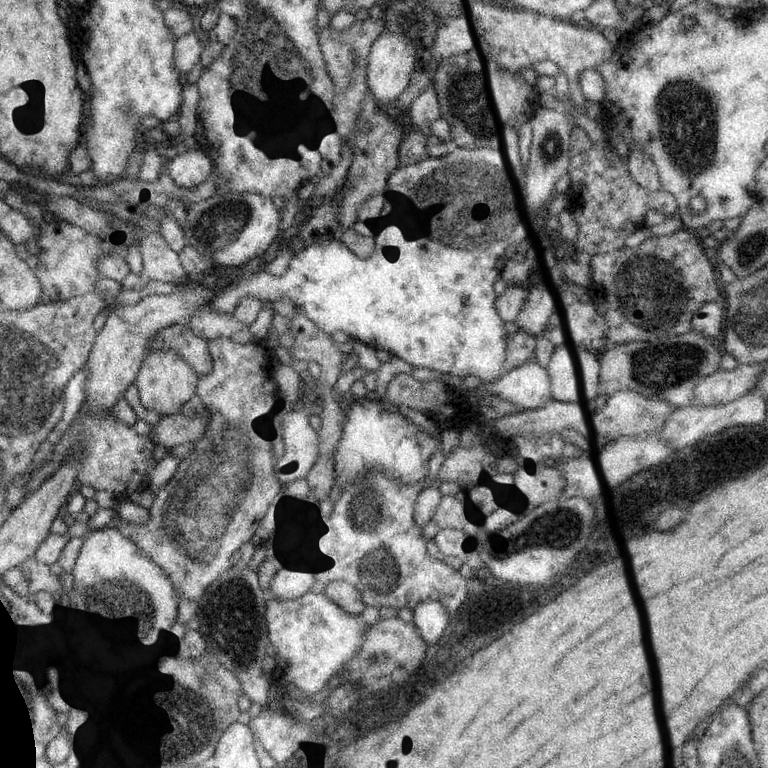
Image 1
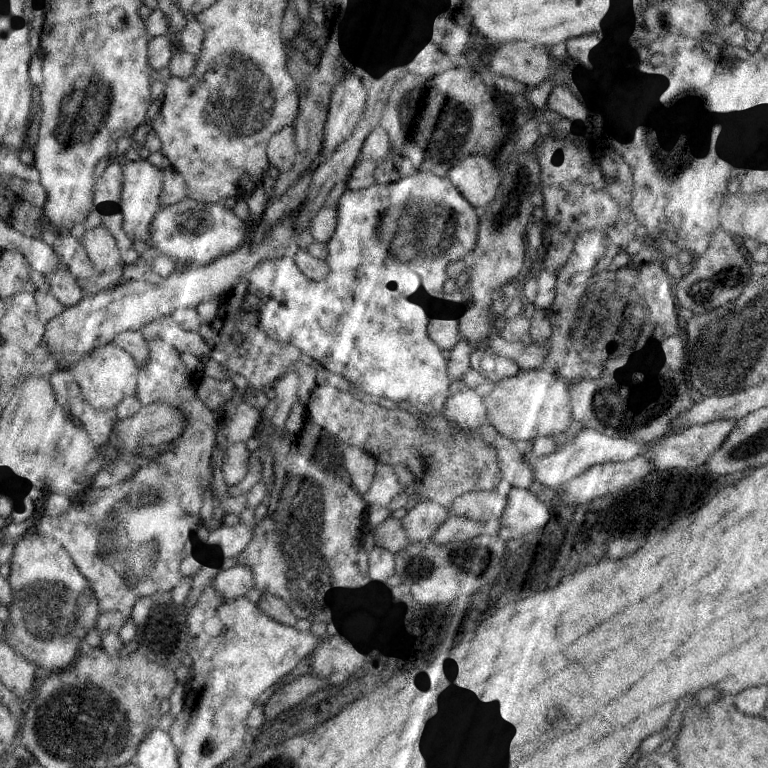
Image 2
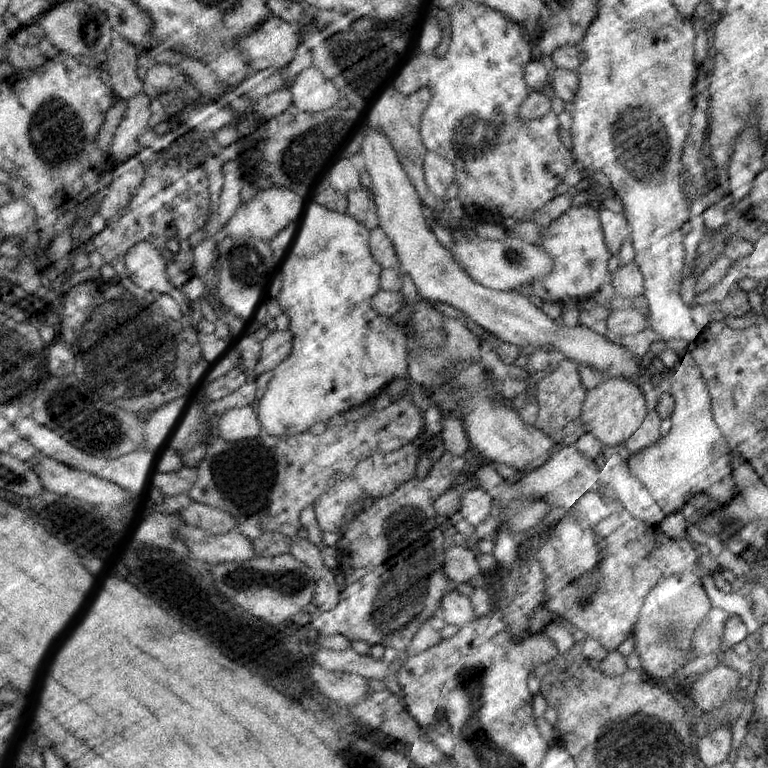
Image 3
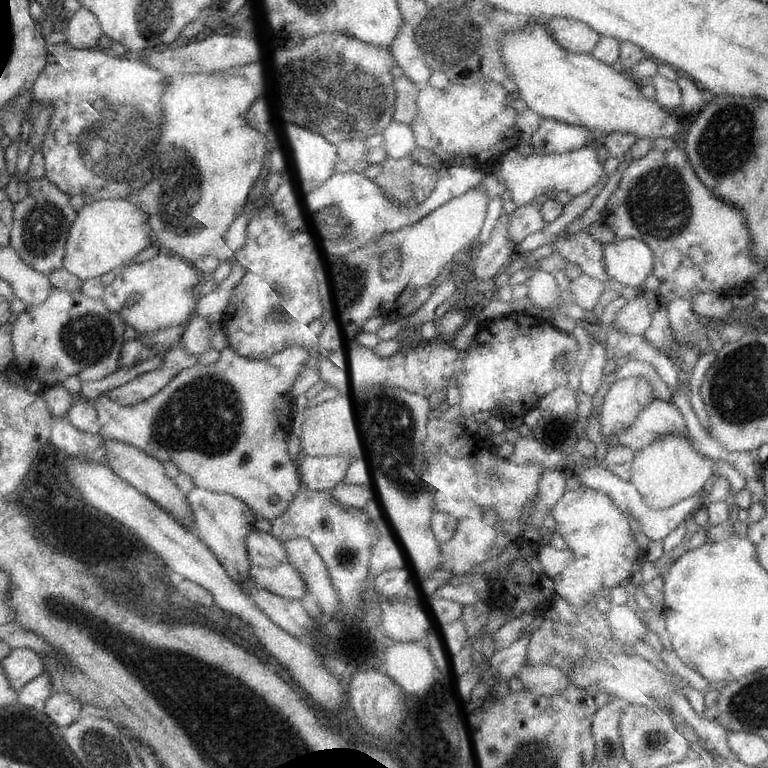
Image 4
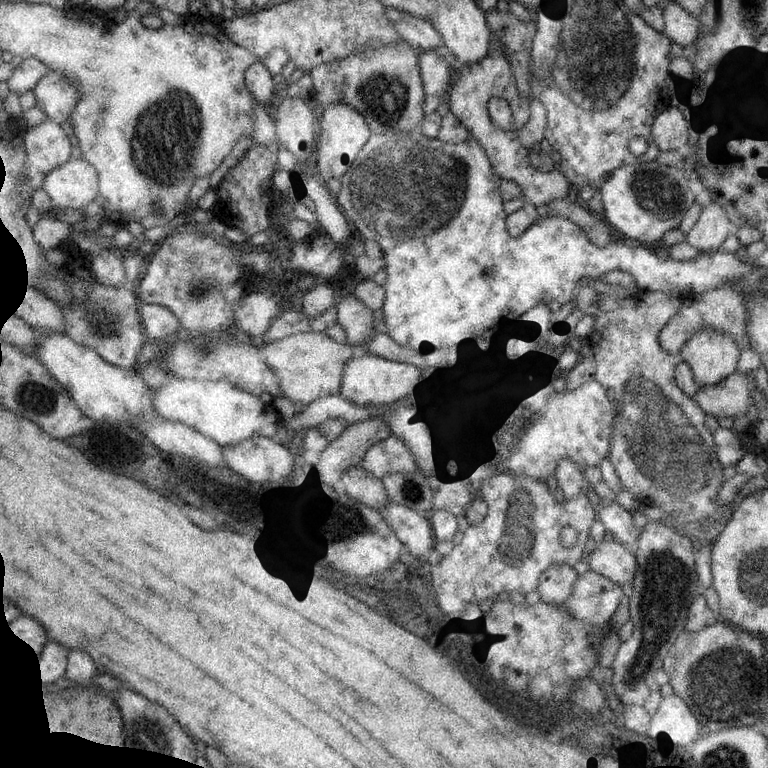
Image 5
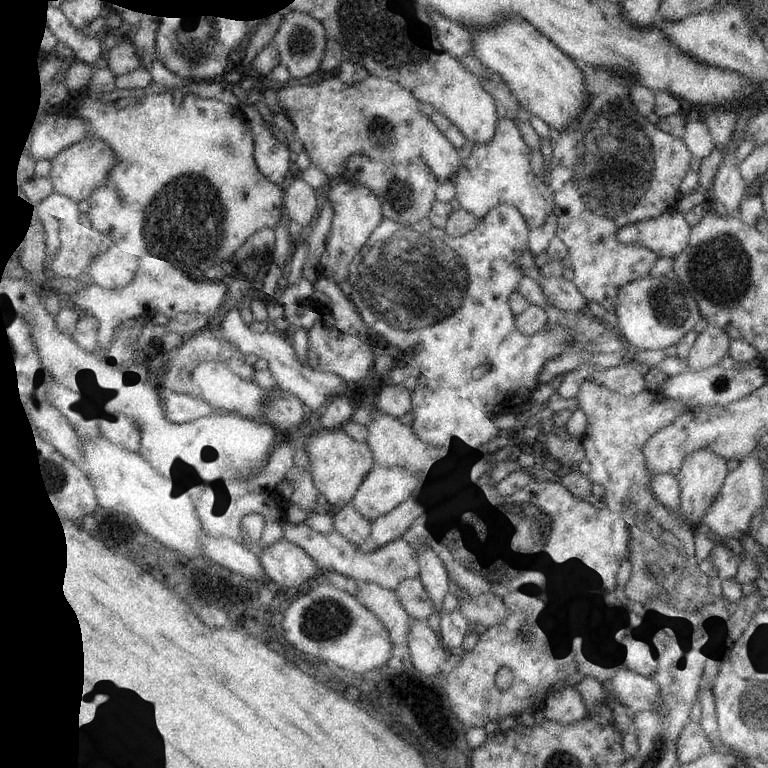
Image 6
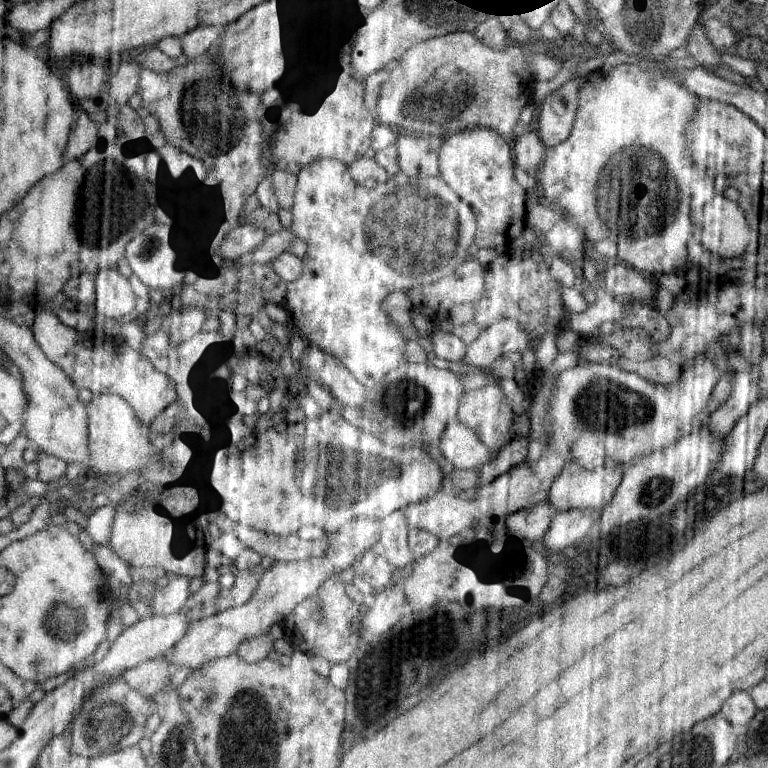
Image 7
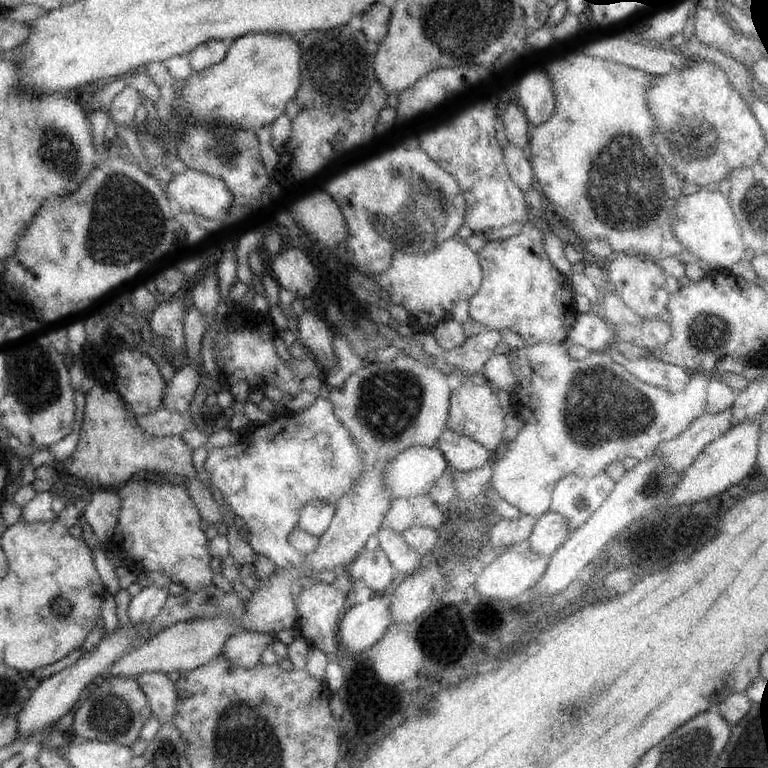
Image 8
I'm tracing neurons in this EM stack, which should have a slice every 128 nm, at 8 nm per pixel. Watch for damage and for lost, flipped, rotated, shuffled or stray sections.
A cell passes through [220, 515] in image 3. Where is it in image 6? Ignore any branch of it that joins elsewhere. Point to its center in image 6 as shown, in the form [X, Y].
[385, 602]

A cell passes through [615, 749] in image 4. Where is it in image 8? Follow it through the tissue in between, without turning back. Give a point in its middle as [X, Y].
[160, 690]

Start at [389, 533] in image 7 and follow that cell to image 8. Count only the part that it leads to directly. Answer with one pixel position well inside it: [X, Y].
[404, 561]

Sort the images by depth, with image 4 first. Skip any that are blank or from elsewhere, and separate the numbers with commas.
4, 8, 7, 6, 5, 1, 2, 3

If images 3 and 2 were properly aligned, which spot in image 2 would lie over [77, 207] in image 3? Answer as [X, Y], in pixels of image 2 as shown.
[665, 189]

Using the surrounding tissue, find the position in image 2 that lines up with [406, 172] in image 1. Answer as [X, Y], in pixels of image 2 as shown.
[357, 194]

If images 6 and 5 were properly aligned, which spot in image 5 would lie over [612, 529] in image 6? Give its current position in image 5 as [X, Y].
[599, 414]

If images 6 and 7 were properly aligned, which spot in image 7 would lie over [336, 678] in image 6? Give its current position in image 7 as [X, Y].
[488, 622]

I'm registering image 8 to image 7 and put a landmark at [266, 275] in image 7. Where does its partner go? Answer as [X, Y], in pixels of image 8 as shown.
[254, 251]

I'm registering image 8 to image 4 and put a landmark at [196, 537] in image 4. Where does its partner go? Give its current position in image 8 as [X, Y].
[603, 531]

